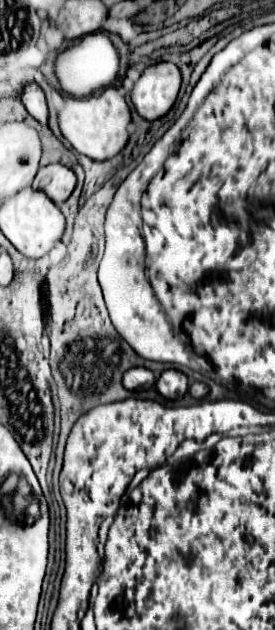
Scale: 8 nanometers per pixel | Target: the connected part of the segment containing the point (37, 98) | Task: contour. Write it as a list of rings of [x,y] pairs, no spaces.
[[[27,83],[27,85],[25,85],[23,103],[25,103],[27,111],[29,111],[41,125],[47,125],[47,123],[49,123],[49,109],[47,109],[45,95],[43,95],[43,91],[41,91],[35,83]]]

